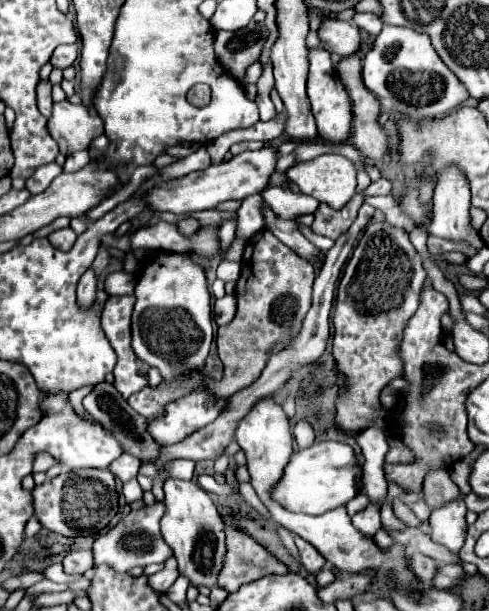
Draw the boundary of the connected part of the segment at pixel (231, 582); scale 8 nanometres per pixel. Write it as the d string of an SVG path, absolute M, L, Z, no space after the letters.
M234 524L226 526L226 556L224 556L224 568L218 574L220 588L224 588L226 592L236 592L242 584L258 580L260 576L286 574L286 572L288 572L288 568L282 562L278 562L266 548L260 548L260 544L250 534L246 534L244 530L240 530Z

